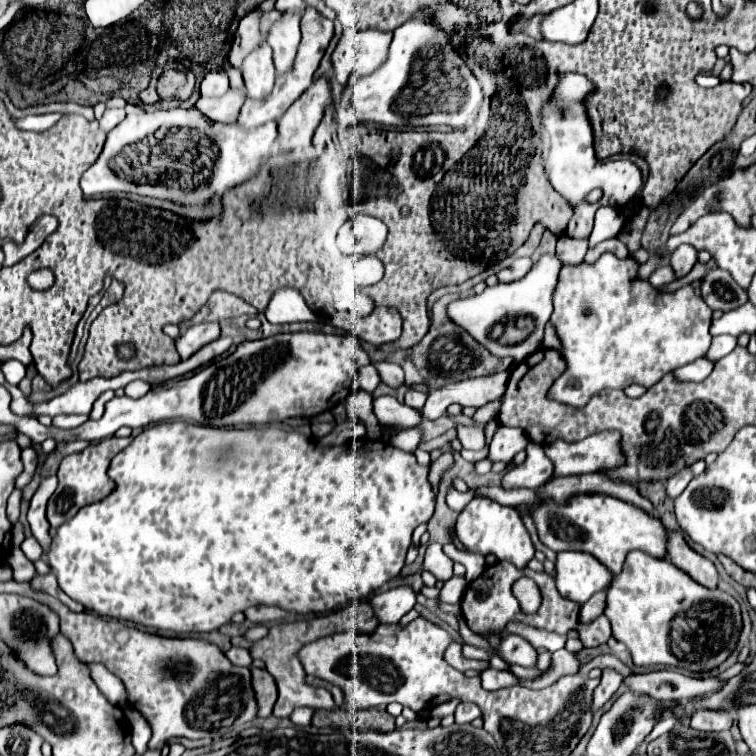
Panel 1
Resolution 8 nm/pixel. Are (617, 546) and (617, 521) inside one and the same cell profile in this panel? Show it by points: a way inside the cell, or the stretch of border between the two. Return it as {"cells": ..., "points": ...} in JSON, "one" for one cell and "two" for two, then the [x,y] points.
{"cells":"one","points":[[616,534]]}

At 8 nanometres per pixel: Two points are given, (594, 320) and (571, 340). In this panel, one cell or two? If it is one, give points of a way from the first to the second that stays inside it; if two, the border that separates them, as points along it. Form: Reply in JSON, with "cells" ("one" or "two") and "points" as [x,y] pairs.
{"cells":"one","points":[[579,332]]}

